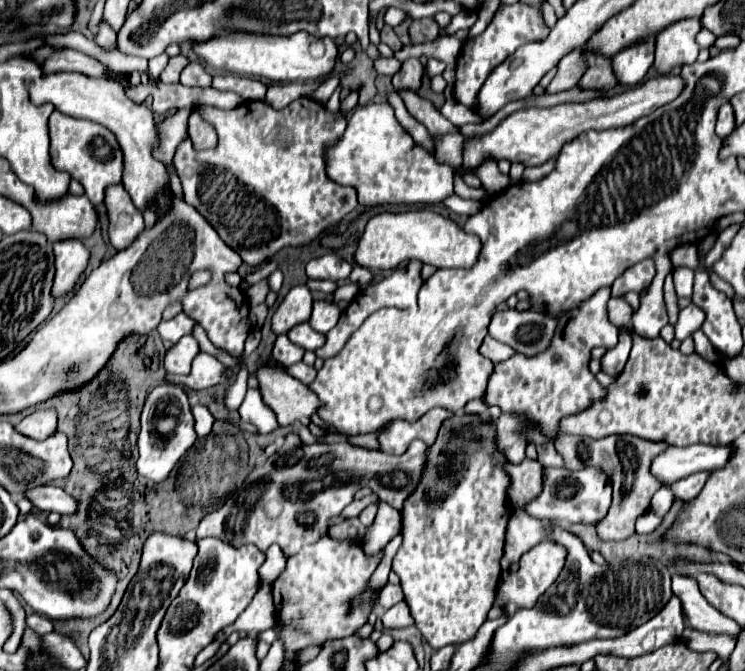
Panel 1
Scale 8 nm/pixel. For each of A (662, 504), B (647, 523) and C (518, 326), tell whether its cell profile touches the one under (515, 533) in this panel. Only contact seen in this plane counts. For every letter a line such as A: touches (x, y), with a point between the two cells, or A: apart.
A: apart
B: apart
C: apart

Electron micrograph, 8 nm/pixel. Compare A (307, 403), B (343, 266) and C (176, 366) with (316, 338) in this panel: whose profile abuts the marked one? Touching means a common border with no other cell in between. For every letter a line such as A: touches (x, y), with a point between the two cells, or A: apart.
A: apart
B: apart
C: apart

